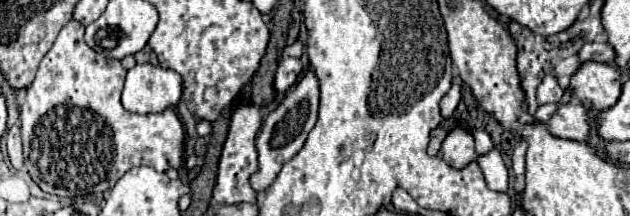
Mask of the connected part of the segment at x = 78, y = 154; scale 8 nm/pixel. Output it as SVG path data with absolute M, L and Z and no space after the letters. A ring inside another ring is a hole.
M70 20L58 34L54 46L42 58L36 78L30 84L24 102L20 104L24 166L40 190L64 198L100 194L112 188L130 168L150 166L156 172L180 168L184 152L184 128L174 110L164 110L154 116L140 116L124 110L120 94L124 88L126 70L120 60L102 58L84 42L84 26Z

